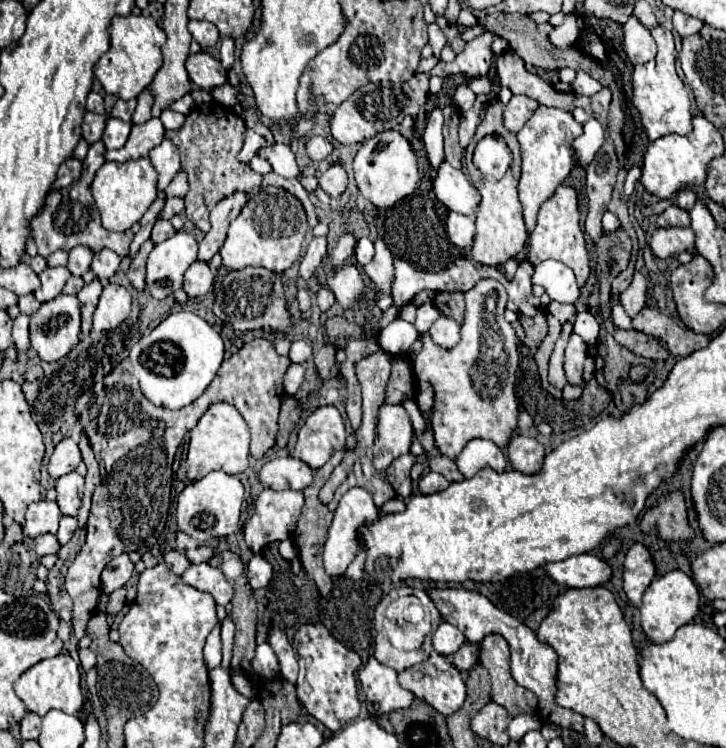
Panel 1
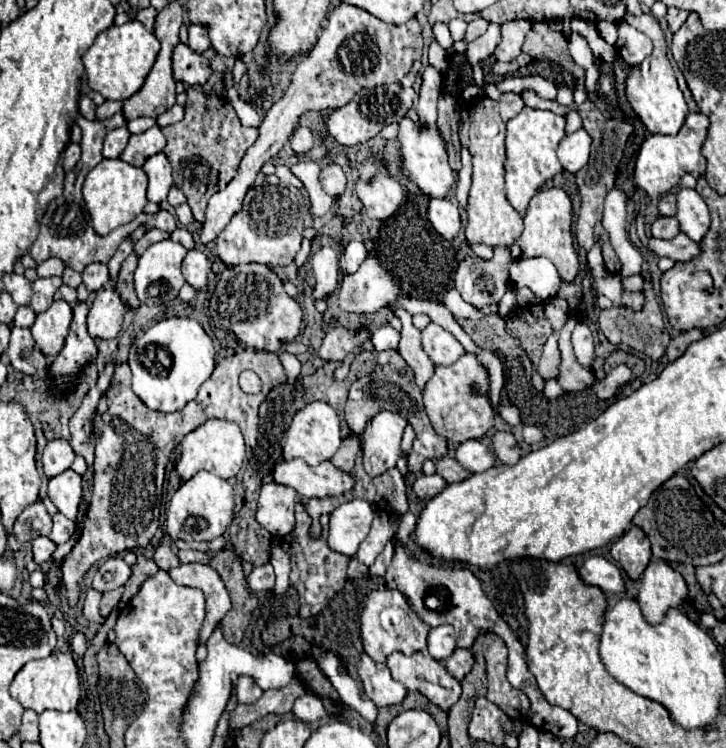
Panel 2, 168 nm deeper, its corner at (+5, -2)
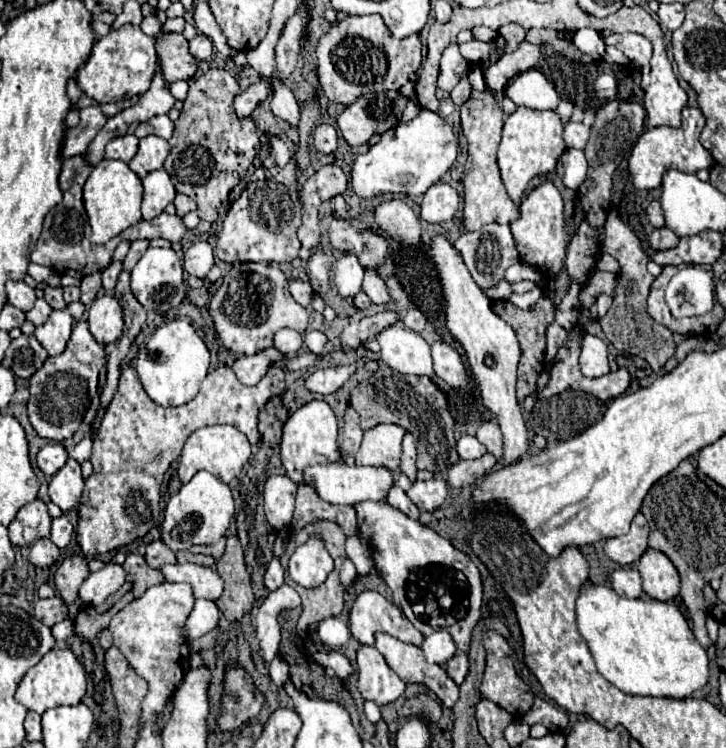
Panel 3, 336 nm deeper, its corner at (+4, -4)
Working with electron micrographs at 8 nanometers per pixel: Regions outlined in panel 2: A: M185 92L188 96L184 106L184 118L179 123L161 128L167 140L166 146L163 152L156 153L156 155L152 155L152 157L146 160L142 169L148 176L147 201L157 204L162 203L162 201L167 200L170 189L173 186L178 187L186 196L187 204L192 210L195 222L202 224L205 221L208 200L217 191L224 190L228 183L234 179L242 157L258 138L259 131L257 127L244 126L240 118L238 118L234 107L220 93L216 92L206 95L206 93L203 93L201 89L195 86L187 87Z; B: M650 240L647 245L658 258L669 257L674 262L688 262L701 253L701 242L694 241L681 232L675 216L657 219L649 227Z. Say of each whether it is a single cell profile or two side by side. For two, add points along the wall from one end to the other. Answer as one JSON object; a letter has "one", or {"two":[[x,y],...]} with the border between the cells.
{"A":{"two":[[163,151],[171,167],[173,185]]},"B":{"two":[[681,232],[678,232],[669,239],[650,237]]}}

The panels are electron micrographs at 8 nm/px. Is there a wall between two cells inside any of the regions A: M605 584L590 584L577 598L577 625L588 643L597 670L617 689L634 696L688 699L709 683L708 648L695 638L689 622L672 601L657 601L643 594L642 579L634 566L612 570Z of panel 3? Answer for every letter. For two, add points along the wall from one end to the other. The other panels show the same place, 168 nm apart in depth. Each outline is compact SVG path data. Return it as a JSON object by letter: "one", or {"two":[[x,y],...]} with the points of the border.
{"A":{"two":[[605,584],[609,585],[621,596],[628,598],[643,596]]}}

